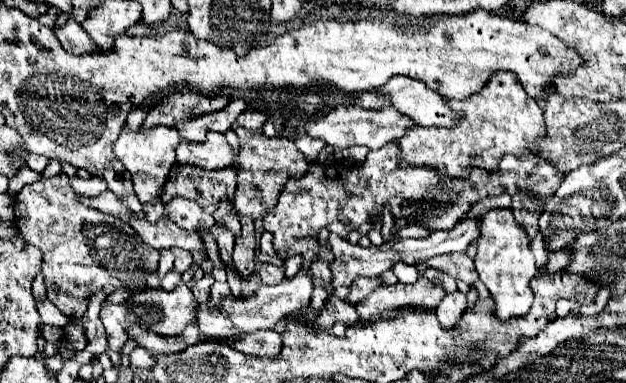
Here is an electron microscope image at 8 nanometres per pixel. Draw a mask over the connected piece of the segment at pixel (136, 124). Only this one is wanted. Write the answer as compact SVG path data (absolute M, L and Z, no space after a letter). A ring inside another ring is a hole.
M140 108L133 109L127 117L125 127L129 127L130 129L139 129L142 126L146 115L147 112L145 113L145 111Z

